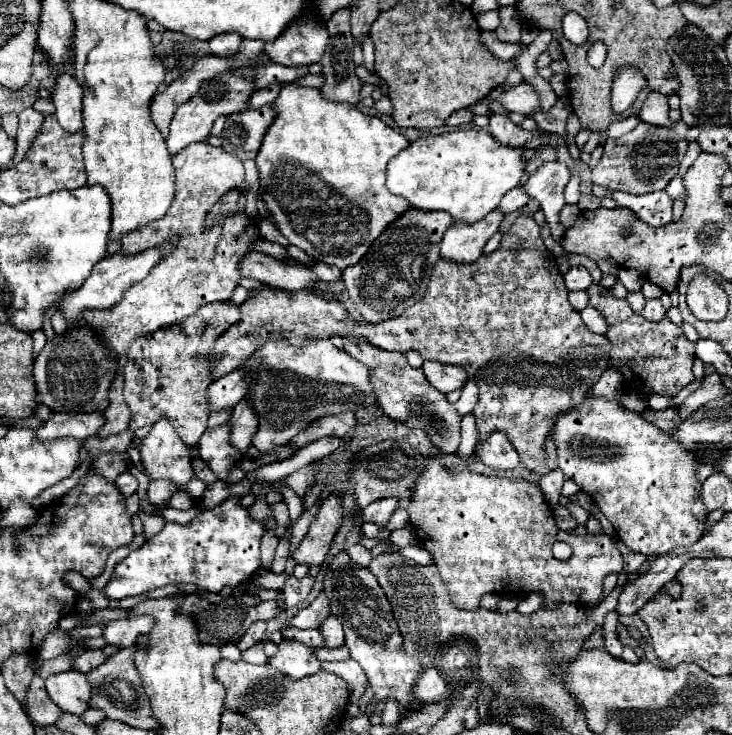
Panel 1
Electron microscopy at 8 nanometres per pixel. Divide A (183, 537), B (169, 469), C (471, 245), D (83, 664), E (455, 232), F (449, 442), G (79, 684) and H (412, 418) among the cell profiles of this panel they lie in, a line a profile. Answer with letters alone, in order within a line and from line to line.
A
B
C E
D
F H
G

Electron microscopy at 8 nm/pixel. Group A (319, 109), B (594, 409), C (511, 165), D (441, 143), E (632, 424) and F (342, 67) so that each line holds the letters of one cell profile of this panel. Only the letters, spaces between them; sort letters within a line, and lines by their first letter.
A
B E
C D
F

